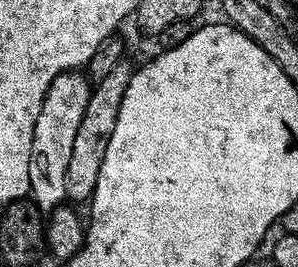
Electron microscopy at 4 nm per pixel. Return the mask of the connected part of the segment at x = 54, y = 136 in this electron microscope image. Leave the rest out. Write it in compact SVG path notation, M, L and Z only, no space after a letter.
M68 72L58 74L45 92L37 124L33 124L33 148L29 148L29 198L44 212L56 210L68 201L65 176L73 153L73 139L77 137L77 127L85 116L92 89L93 83L86 73Z

